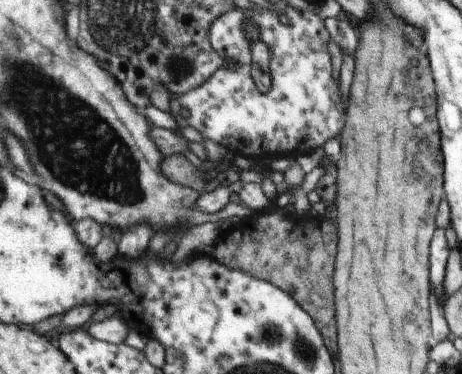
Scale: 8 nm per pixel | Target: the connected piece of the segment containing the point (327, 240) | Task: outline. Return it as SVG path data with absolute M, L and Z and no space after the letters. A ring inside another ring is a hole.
M269 203L262 210L232 220L228 228L219 230L211 255L227 267L271 281L284 289L312 319L319 321L319 329L323 329L323 337L327 337L327 349L337 353L331 285L335 243L335 225L331 219L313 217L309 210L304 214L286 214L284 208L272 208Z

